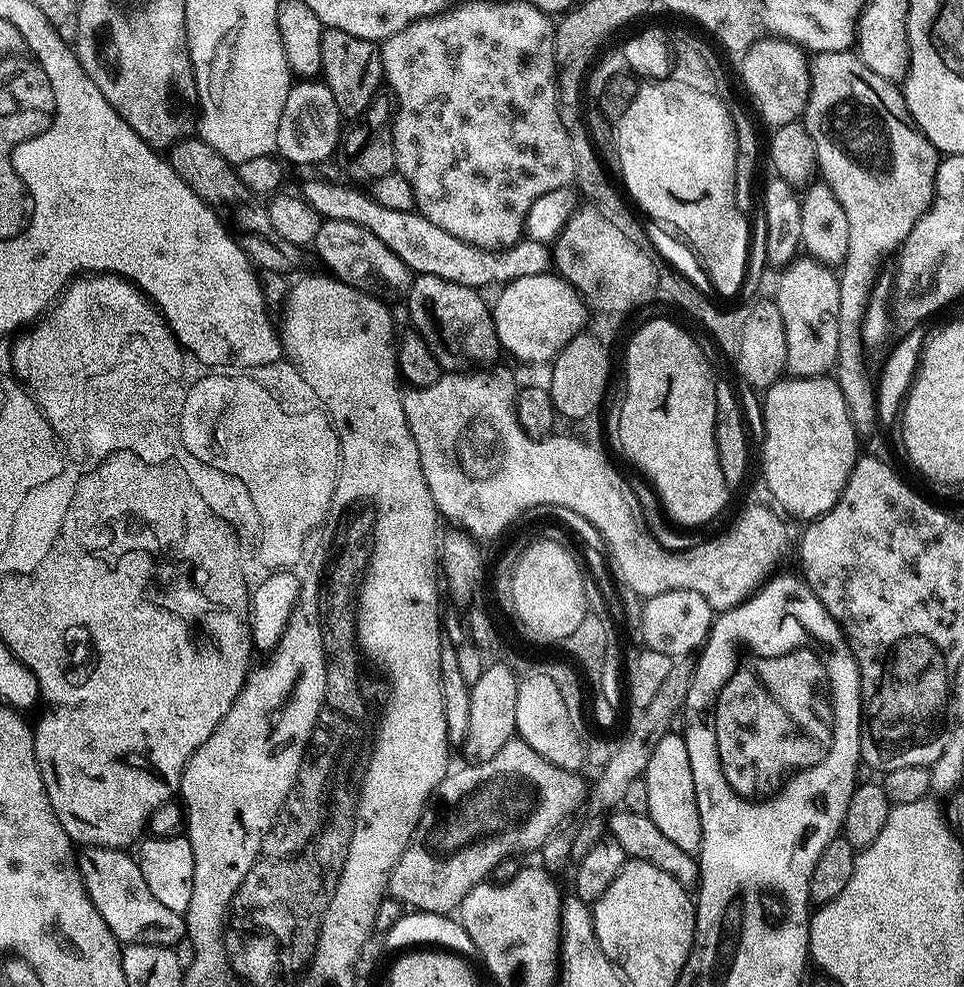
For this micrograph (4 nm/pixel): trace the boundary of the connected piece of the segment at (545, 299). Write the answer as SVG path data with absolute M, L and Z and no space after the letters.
M545 271L518 277L505 283L499 290L496 304L494 300L491 305L498 342L505 353L509 352L524 364L547 365L574 337L585 331L584 323L588 320L590 309L559 275Z

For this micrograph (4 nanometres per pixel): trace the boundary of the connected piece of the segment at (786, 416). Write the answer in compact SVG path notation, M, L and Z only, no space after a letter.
M828 376L781 378L764 396L764 484L768 492L789 512L803 522L811 522L828 512L838 502L852 467L858 459L858 433L852 425L848 403L835 379Z

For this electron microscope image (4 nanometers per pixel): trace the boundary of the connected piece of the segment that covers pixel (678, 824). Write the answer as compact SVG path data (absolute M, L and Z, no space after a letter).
M668 732L654 746L650 762L646 766L642 779L646 782L646 795L649 796L646 815L652 819L654 826L674 842L674 846L693 854L699 853L702 842L702 822L698 814L698 802L694 790L694 774L690 770L690 754L686 742L679 732Z

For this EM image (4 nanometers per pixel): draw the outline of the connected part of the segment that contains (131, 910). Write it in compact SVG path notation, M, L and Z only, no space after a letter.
M94 844L91 846L84 846L79 849L76 857L76 866L80 871L80 877L84 883L86 894L90 898L90 902L94 902L94 906L98 910L98 914L102 914L102 918L106 918L106 926L110 926L110 930L116 935L117 940L121 945L127 946L129 944L153 944L154 946L166 946L167 948L179 945L179 940L182 941L186 936L186 920L183 915L174 910L170 910L166 906L162 906L162 902L158 902L158 898L154 898L154 893L150 891L150 886L146 886L146 878L142 878L142 870L140 869L139 859L135 855L127 856L129 853L122 848L104 848L101 844Z

